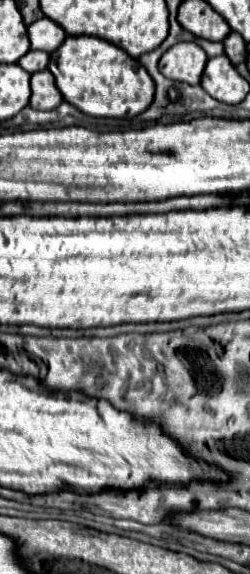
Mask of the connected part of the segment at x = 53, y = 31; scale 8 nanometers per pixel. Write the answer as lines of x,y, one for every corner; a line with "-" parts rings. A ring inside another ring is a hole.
42,17
28,27
28,37
32,49
54,53
54,49
58,49
58,45
62,45
62,41
66,39
66,31
60,25
56,25
52,19

